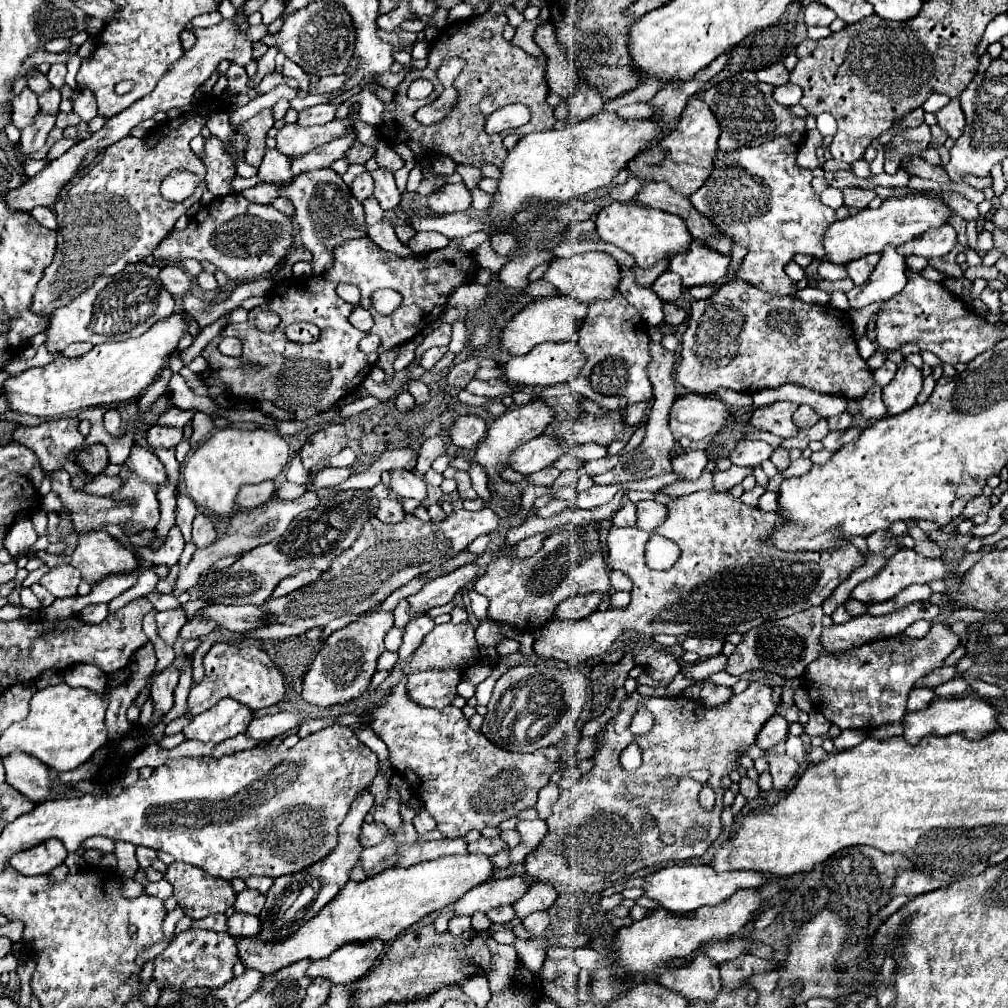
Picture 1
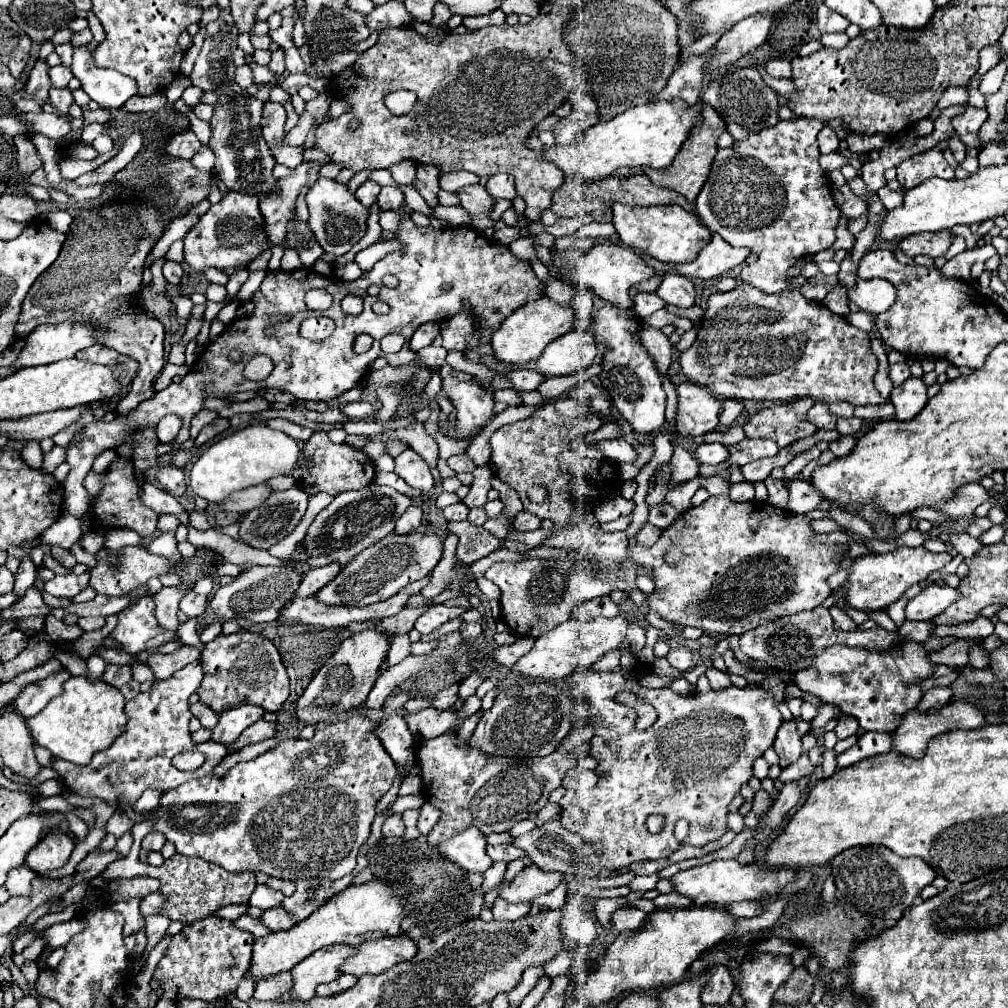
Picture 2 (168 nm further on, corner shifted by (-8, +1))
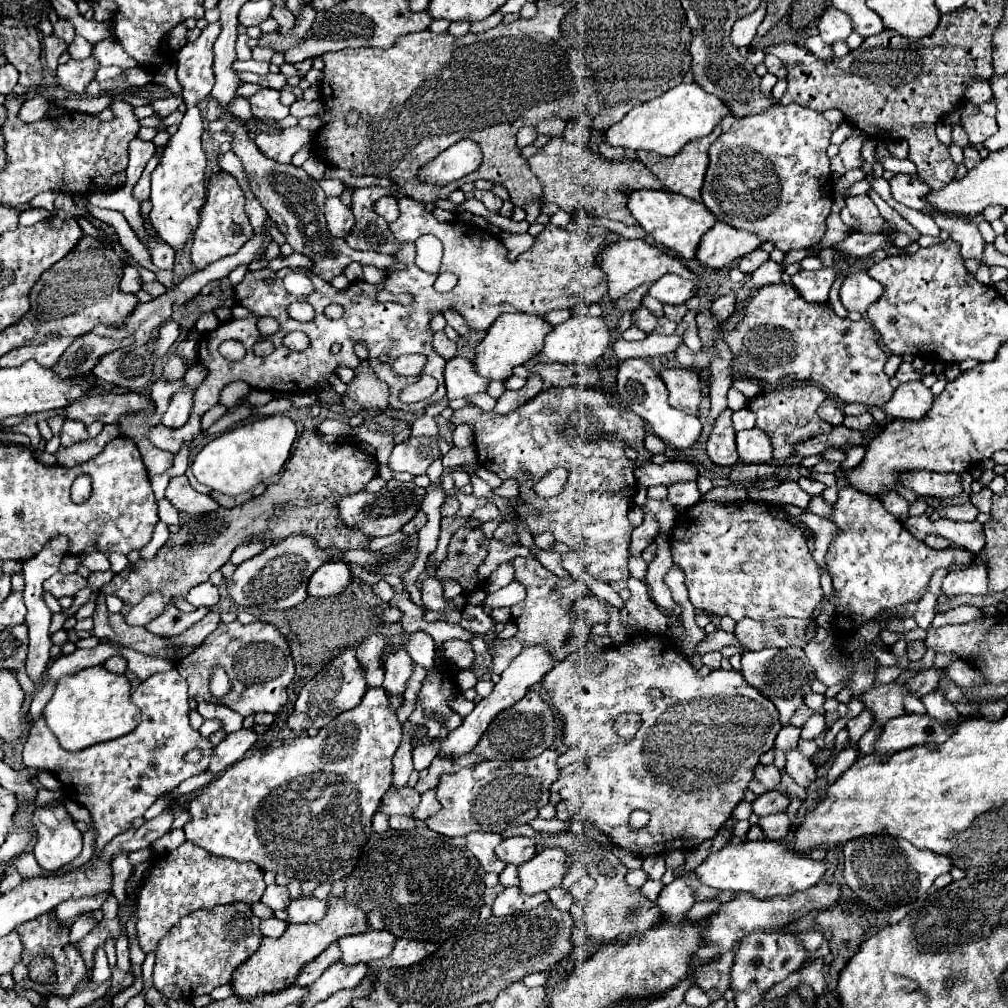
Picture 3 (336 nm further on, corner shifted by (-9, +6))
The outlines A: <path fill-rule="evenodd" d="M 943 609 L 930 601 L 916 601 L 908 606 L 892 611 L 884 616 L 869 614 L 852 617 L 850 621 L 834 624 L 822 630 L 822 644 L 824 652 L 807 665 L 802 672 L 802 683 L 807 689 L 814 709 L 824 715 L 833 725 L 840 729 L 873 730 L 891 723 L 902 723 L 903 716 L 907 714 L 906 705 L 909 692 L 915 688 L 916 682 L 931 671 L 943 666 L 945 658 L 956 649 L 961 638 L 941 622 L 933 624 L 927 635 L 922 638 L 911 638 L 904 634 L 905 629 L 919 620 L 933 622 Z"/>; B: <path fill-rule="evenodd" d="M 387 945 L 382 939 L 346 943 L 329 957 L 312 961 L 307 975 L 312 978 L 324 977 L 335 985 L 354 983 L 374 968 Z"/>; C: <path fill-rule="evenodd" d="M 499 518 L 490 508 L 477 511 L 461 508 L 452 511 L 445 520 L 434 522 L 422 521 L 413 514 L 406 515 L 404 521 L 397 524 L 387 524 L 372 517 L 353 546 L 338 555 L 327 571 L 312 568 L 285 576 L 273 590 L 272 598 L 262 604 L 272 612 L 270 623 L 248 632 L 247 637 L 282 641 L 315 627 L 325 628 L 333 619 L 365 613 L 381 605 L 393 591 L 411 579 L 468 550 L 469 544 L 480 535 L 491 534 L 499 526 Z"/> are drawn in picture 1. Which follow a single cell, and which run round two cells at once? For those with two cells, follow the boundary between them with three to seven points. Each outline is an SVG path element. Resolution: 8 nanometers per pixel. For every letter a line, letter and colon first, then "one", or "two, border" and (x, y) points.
A: two, border (903, 634), (864, 642), (845, 651), (824, 652)
B: one
C: two, border (322, 572), (315, 580), (282, 596), (272, 598)

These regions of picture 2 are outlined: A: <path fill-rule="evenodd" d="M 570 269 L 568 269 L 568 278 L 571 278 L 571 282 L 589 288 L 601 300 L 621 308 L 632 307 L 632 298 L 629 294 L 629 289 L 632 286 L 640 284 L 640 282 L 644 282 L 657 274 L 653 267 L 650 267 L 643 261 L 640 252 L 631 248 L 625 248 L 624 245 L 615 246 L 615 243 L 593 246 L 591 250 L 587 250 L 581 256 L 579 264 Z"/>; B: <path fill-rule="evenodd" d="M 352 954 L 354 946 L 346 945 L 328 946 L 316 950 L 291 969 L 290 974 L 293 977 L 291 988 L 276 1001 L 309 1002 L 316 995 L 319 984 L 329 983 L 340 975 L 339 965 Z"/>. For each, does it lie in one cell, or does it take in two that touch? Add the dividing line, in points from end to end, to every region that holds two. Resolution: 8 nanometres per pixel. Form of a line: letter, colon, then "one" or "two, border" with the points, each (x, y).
A: one
B: one

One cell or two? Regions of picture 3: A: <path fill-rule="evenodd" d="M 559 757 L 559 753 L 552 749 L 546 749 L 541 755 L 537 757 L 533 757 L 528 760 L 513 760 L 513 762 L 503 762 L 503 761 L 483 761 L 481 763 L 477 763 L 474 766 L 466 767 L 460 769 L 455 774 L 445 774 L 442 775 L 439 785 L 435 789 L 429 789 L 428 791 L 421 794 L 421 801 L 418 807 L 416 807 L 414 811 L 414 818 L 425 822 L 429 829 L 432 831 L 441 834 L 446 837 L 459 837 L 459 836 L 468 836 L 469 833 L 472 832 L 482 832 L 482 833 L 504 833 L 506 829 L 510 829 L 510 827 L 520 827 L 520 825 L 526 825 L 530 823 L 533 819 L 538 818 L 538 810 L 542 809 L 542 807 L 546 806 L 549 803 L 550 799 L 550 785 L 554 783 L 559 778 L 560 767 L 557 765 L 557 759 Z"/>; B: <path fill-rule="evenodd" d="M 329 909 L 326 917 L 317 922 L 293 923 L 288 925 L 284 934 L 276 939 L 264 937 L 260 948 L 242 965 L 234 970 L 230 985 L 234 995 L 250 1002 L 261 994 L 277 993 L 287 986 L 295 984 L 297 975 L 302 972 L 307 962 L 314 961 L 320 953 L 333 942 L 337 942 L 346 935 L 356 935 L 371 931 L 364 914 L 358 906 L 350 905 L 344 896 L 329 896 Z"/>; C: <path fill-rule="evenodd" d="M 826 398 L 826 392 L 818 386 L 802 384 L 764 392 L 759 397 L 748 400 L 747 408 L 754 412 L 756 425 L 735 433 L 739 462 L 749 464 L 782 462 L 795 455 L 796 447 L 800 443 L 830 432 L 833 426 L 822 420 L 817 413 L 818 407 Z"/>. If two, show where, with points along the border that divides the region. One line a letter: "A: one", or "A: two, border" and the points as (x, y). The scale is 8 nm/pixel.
A: two, border (437, 788), (436, 797), (440, 804), (439, 810), (424, 821)
B: one
C: two, border (755, 427), (759, 428), (769, 439), (773, 460)

